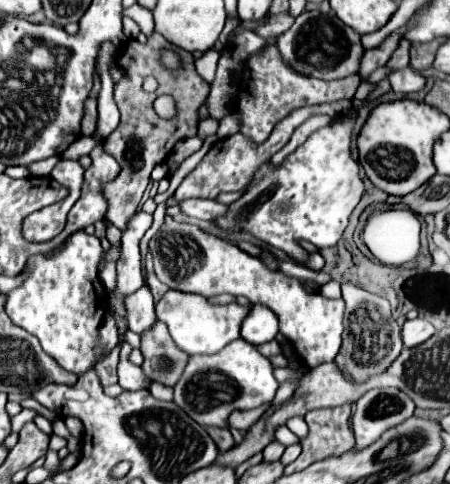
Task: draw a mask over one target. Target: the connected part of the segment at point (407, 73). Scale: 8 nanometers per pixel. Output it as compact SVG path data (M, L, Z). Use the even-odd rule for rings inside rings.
M406 68L406 70L398 70L394 74L390 74L390 86L392 86L392 92L396 94L410 94L410 92L418 92L424 88L426 80L416 74L414 70Z

